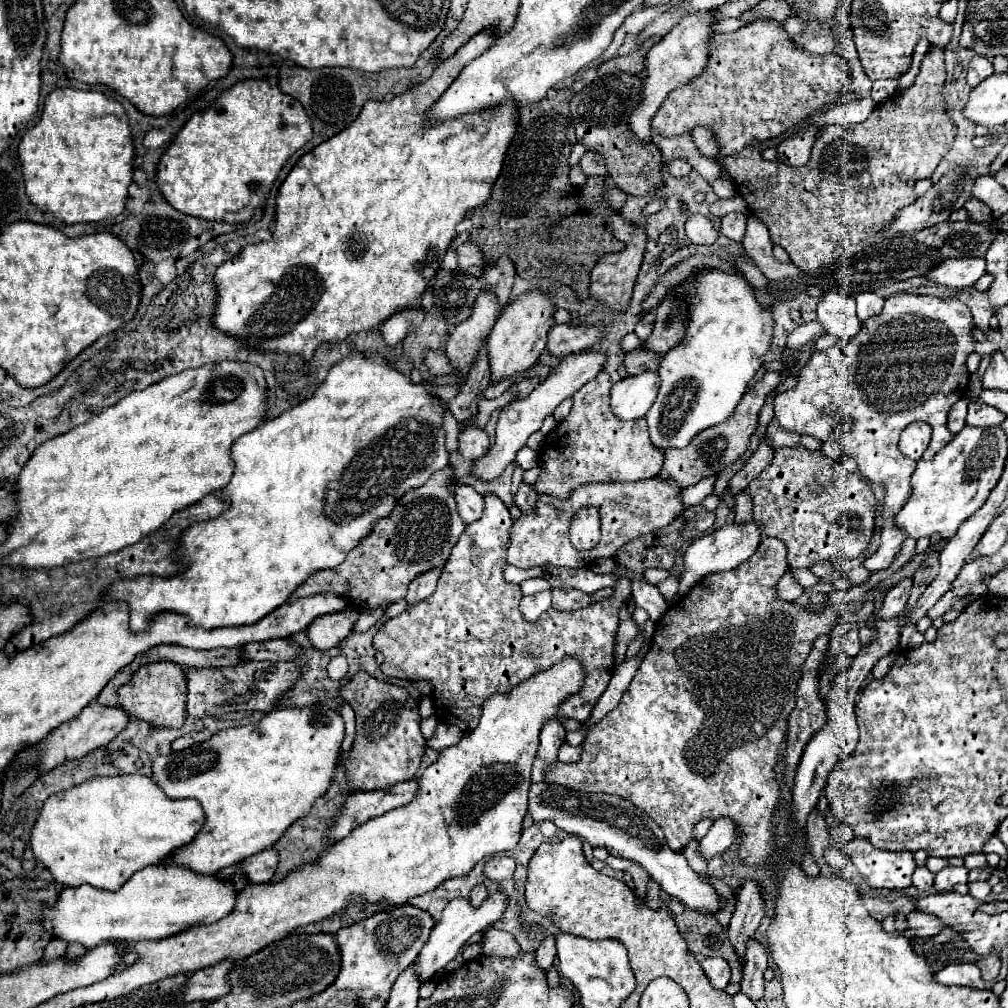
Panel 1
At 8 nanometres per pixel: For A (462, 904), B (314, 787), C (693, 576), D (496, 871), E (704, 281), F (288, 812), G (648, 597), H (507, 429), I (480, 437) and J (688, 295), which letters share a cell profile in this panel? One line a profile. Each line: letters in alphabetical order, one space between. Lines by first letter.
A
B F
C
D
E J
G
H
I

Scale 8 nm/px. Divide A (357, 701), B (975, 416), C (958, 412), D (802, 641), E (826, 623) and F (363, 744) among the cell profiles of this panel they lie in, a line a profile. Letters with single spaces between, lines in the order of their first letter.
A F
B
C
D E

